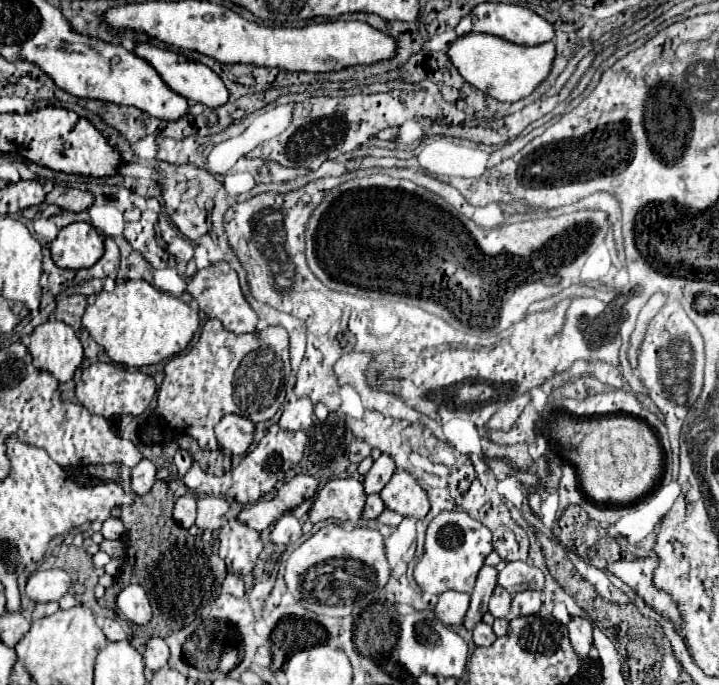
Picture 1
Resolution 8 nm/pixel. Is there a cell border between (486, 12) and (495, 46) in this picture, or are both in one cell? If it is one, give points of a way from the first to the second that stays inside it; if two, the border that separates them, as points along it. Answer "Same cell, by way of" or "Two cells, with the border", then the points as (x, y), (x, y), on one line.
Two cells, with the border (458, 36), (472, 32), (488, 33), (489, 35), (497, 35), (497, 37), (507, 39), (511, 43), (529, 47), (552, 41)

